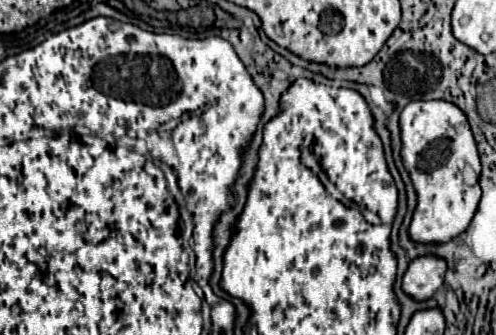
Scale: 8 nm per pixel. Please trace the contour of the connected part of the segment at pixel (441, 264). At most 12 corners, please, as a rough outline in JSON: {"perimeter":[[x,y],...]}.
{"perimeter":[[421,255],[403,275],[403,291],[429,299],[443,285],[447,261]]}

